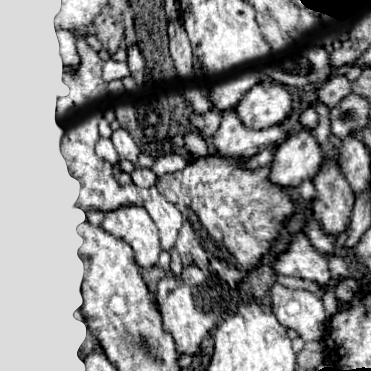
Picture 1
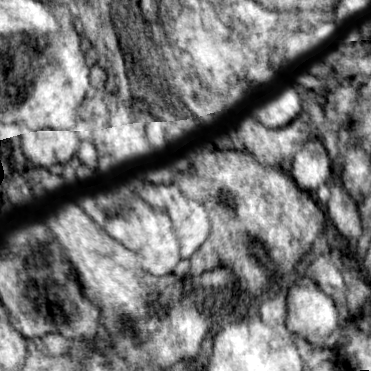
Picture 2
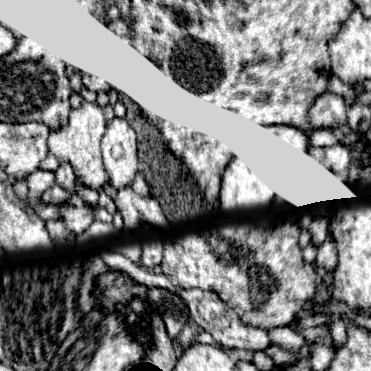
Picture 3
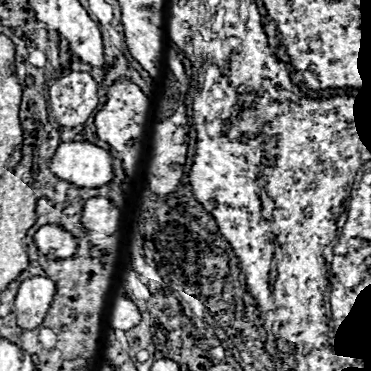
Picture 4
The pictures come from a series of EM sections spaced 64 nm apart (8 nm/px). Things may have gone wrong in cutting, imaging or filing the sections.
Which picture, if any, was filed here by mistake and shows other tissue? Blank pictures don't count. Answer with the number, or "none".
4

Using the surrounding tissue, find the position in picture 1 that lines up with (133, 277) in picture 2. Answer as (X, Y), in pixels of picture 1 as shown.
(121, 270)

